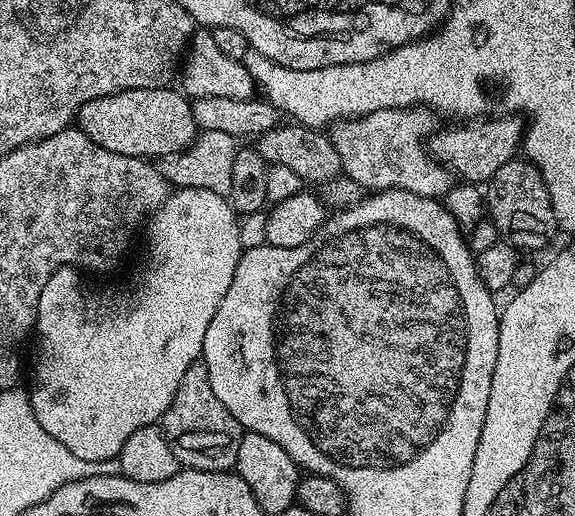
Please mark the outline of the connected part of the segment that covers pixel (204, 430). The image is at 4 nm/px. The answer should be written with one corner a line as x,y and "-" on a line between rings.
199,363
192,364
186,374
182,374
182,382
178,386
178,394
174,394
174,402
162,417
164,437
174,450
174,458
184,468
197,468
203,472
226,472
235,469
236,455
245,429
218,402
218,394
214,394
214,386
210,386
207,368

